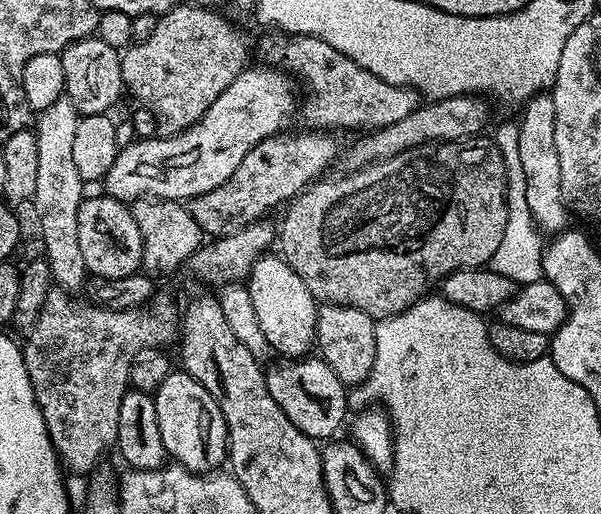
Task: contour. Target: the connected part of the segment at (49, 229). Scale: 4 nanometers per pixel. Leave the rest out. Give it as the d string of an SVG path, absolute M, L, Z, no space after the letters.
M67 97L56 98L46 110L40 111L41 118L35 122L35 133L39 144L39 173L35 179L35 192L31 203L32 209L37 209L37 222L41 225L41 242L45 245L44 257L49 263L52 281L62 290L77 292L87 282L87 271L83 260L83 251L79 248L79 208L83 201L81 173L75 168L75 128L78 120L75 104Z

